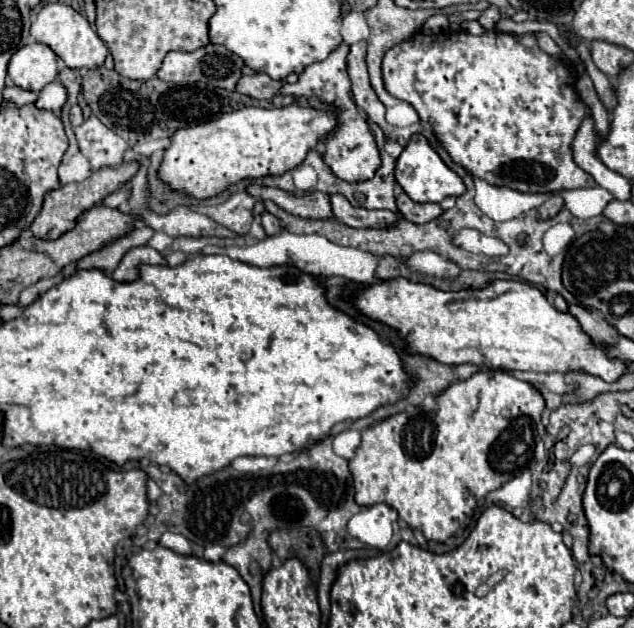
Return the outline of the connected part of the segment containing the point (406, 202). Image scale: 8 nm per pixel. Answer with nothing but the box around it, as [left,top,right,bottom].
[397,192,441,224]

